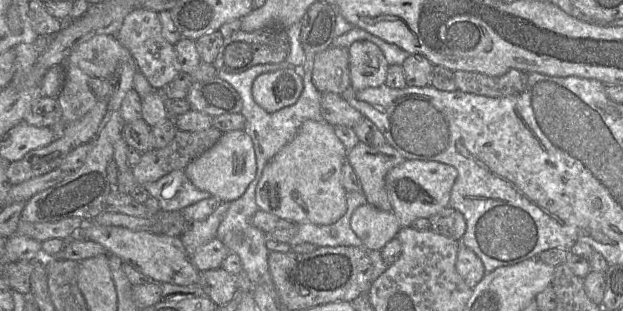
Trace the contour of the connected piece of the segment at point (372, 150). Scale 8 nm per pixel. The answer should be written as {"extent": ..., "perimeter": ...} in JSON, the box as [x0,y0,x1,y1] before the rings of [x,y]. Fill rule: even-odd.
{"extent":[347,142,406,211],"perimeter":[[[359,142],[355,147],[348,150],[347,161],[359,177],[367,203],[384,211],[392,211],[392,205],[386,190],[385,177],[392,168],[400,165],[406,159],[388,143],[374,147]]]}

